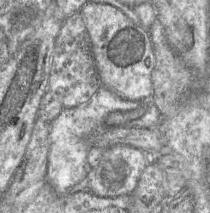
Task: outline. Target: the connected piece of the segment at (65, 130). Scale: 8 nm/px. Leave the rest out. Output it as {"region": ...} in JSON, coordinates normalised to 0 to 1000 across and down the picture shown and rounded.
{"region":[[[481,399],[414,484],[343,507],[305,507],[238,577],[233,718],[219,859],[276,915],[414,892],[414,728],[424,648],[495,596],[495,563],[533,526],[610,526],[671,498],[681,479],[576,460]]]}

